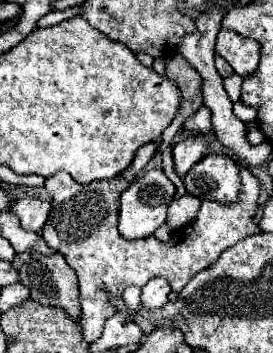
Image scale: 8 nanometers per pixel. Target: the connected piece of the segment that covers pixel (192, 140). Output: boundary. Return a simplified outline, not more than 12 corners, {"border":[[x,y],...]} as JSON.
{"border":[[186,134],[172,150],[184,176],[210,148],[204,134]]}

